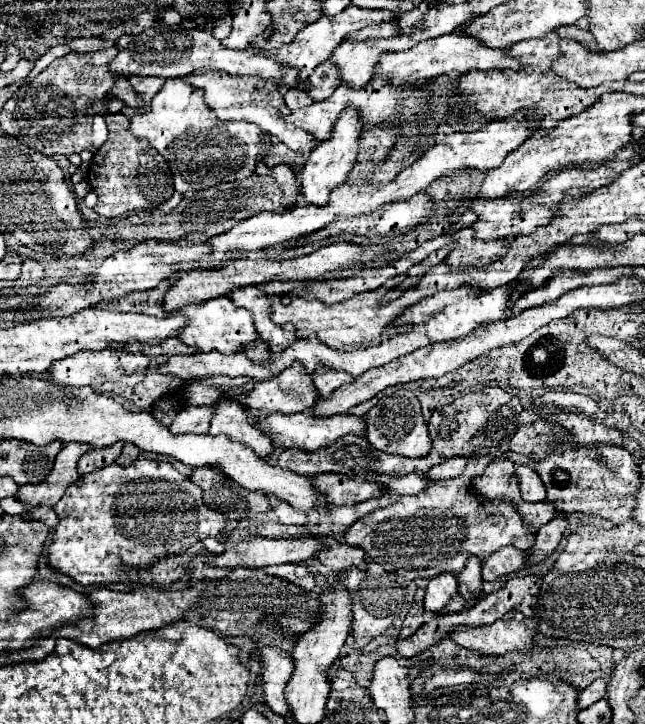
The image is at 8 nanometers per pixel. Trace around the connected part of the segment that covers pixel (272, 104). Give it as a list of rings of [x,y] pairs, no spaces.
[[[199,68],[191,72],[191,86],[195,88],[203,88],[205,92],[205,102],[211,106],[211,110],[217,114],[219,120],[245,120],[245,122],[253,122],[257,124],[261,130],[277,136],[279,142],[283,142],[287,148],[291,148],[293,152],[301,154],[301,152],[309,152],[313,150],[319,140],[311,138],[311,134],[307,134],[301,128],[295,128],[293,124],[285,122],[285,116],[289,114],[289,108],[283,102],[283,94],[281,90],[267,80],[249,76],[249,78],[233,78],[229,74],[211,70],[211,68]]]

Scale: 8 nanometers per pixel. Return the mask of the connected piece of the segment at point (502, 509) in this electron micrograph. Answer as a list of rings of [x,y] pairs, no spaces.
[[[493,456],[483,458],[469,458],[463,473],[457,478],[429,482],[429,486],[417,494],[417,496],[401,496],[395,504],[387,508],[379,508],[373,514],[367,514],[367,518],[355,522],[345,532],[345,542],[349,546],[363,548],[367,558],[383,564],[387,572],[395,572],[407,580],[429,580],[435,574],[453,574],[459,576],[459,570],[467,564],[469,556],[477,556],[481,560],[487,560],[493,552],[497,552],[501,546],[515,546],[517,550],[529,550],[535,544],[535,534],[529,532],[529,528],[523,524],[521,516],[507,498],[489,500],[471,492],[471,478],[483,474],[483,470],[493,462]]]

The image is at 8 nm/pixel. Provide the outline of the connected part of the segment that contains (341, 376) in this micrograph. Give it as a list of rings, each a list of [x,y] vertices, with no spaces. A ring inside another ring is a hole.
[[[319,368],[317,374],[313,376],[313,382],[315,382],[315,386],[323,398],[331,396],[339,386],[351,384],[353,380],[355,378],[347,372],[335,372],[335,370],[323,370],[323,368]]]

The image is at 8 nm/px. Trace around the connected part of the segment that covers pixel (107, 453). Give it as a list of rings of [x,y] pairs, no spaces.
[[[117,442],[115,446],[107,446],[107,448],[93,448],[91,452],[83,454],[79,464],[77,464],[77,470],[79,474],[89,474],[93,470],[99,470],[103,466],[109,466],[115,462],[115,458],[121,454],[121,448],[123,448],[123,442]]]

